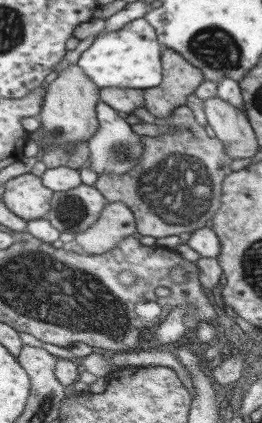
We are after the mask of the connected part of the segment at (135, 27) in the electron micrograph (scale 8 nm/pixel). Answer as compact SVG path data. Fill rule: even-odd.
M143 17L130 19L113 32L99 34L93 43L81 52L76 63L79 68L102 88L146 89L157 87L161 78L162 62L159 62L159 41L154 28Z

